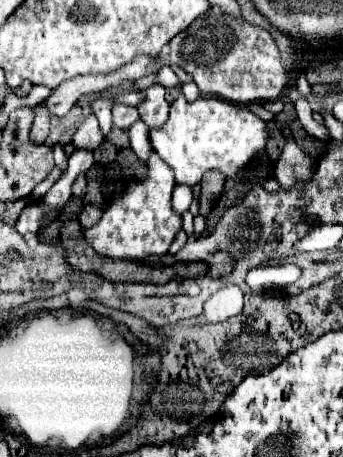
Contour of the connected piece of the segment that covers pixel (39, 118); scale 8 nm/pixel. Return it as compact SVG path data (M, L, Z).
M40 102L36 106L36 118L34 118L32 128L30 128L30 140L34 144L42 144L46 140L46 136L48 136L48 120L50 120L48 118L48 112L46 112L44 104Z

